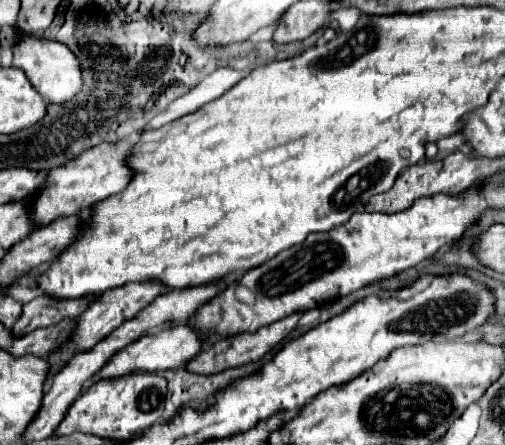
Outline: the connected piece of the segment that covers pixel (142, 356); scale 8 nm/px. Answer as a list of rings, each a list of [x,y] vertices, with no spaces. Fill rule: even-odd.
[[[175,324],[171,328],[163,328],[159,332],[151,332],[141,336],[137,342],[125,346],[123,350],[119,350],[119,354],[111,356],[109,362],[105,364],[105,368],[101,368],[101,372],[97,372],[93,376],[93,382],[97,380],[109,380],[109,378],[121,378],[133,372],[155,372],[155,370],[175,370],[183,364],[187,364],[195,354],[199,354],[199,350],[205,344],[199,342],[199,336],[195,336],[193,328],[187,324]]]

